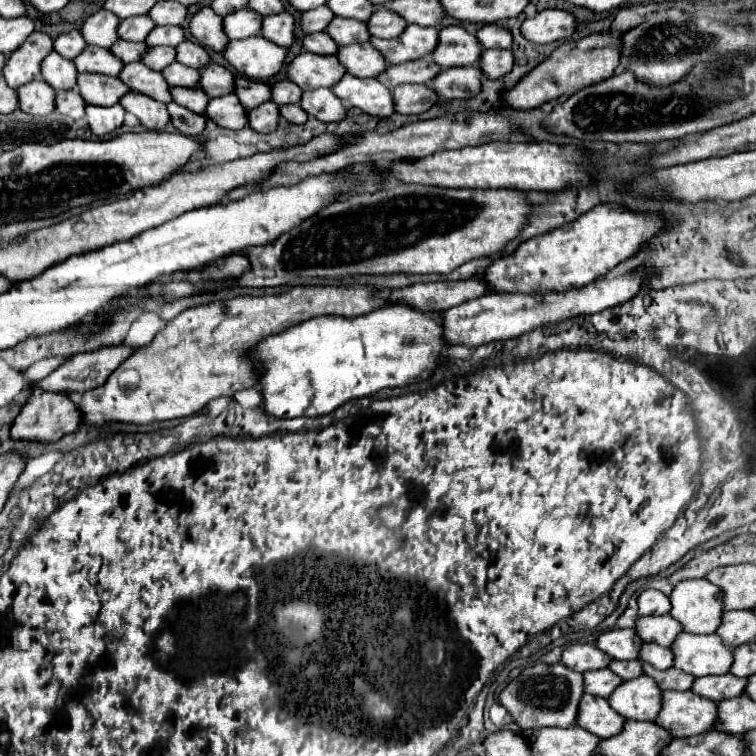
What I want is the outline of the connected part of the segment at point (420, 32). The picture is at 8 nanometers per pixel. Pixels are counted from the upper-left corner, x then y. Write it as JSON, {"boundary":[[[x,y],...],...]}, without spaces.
{"boundary":[[[408,25],[406,31],[398,39],[386,41],[386,39],[372,37],[370,43],[374,43],[378,51],[382,51],[388,63],[396,65],[396,63],[406,63],[406,61],[428,57],[438,45],[438,31],[434,27]]]}

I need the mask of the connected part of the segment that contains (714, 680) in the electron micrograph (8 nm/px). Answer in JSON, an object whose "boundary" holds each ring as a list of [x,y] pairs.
{"boundary":[[[708,675],[708,677],[698,677],[692,685],[692,689],[698,695],[710,697],[712,701],[724,701],[736,695],[742,695],[748,685],[746,677],[736,677],[736,675]]]}

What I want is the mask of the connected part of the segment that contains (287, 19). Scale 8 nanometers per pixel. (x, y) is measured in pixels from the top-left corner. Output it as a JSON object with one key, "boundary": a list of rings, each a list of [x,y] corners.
{"boundary":[[[290,13],[268,15],[262,21],[262,35],[272,43],[290,47],[294,43],[294,27],[296,27],[296,21]]]}

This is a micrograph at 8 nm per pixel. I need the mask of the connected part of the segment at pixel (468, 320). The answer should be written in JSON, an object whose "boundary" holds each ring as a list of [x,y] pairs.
{"boundary":[[[628,271],[616,279],[602,279],[594,281],[582,289],[572,289],[568,293],[560,295],[546,295],[544,299],[532,297],[532,295],[496,295],[486,293],[478,299],[466,301],[462,305],[450,307],[442,311],[442,337],[444,343],[462,345],[462,347],[478,347],[482,343],[490,341],[504,341],[520,337],[536,327],[542,327],[546,323],[556,323],[560,319],[568,319],[582,313],[598,313],[610,307],[616,307],[628,299],[632,299],[638,289],[642,287],[644,275],[640,271]]]}

